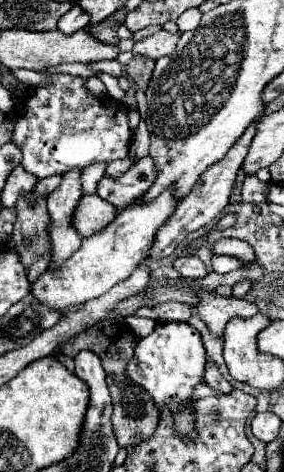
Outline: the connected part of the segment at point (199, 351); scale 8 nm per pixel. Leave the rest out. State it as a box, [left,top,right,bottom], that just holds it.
[126,323,206,435]

